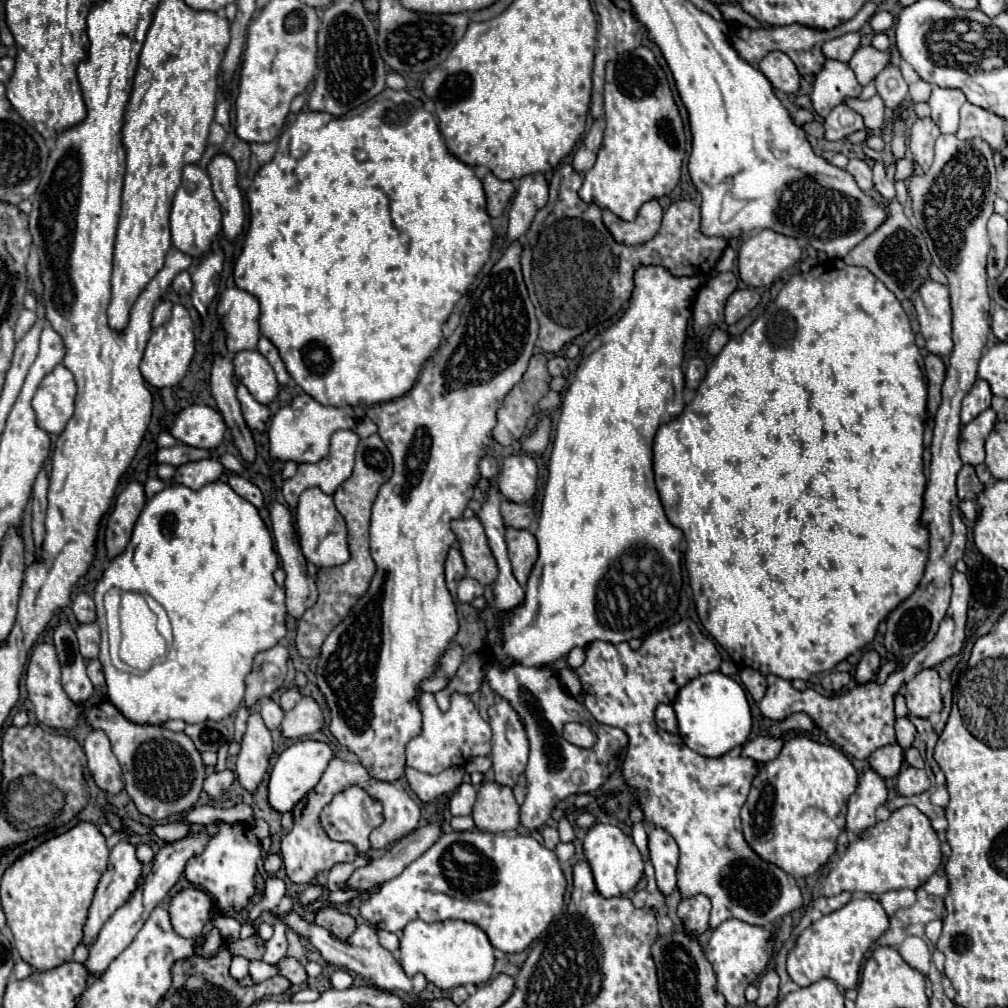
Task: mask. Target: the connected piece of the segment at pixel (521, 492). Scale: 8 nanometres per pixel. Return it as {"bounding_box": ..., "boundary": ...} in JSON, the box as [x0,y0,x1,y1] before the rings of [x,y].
{"bounding_box":[497,455,537,503],"boundary":[[[509,455],[501,465],[497,483],[509,501],[527,503],[537,491],[535,477],[537,465],[529,455]]]}

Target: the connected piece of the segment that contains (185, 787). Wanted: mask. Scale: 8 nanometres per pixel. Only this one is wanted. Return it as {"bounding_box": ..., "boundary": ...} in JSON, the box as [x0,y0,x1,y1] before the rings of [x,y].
{"bounding_box":[85,701,205,819],"boundary":[[[109,701],[93,705],[85,717],[93,729],[103,729],[111,739],[113,753],[119,759],[119,765],[123,769],[125,791],[129,793],[129,797],[133,799],[133,803],[143,815],[151,819],[167,819],[171,815],[185,815],[185,811],[195,807],[205,781],[205,765],[201,761],[201,753],[197,751],[197,747],[193,747],[193,741],[185,733],[163,729],[163,725],[137,725],[125,719]]]}

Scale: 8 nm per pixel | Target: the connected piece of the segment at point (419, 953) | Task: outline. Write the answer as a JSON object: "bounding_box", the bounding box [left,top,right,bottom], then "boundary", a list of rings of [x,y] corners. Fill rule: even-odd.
{"bounding_box":[399,919,493,989],"boundary":[[[415,919],[407,923],[401,935],[399,945],[401,957],[399,963],[403,971],[413,977],[417,973],[423,973],[427,981],[437,985],[439,989],[453,989],[459,985],[479,985],[485,983],[493,973],[493,947],[487,939],[487,935],[469,921],[437,921],[437,923],[425,923],[421,919]]]}

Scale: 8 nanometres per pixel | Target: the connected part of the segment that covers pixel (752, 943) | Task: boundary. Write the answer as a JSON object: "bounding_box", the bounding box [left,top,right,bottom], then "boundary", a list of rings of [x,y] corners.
{"bounding_box":[705,919,775,1007],"boundary":[[[727,919],[717,929],[713,929],[705,955],[717,975],[717,989],[725,995],[727,1003],[735,1007],[747,1005],[745,987],[759,979],[759,975],[767,969],[773,957],[773,947],[775,947],[773,933],[759,925],[749,925],[739,919]]]}

